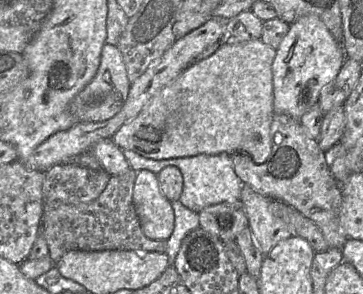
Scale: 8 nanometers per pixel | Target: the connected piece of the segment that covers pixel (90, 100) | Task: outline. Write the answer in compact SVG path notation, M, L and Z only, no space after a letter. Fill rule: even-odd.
M105 43L100 65L92 81L70 102L69 110L78 122L103 122L119 113L127 100L131 82L128 79L122 54L117 46Z

